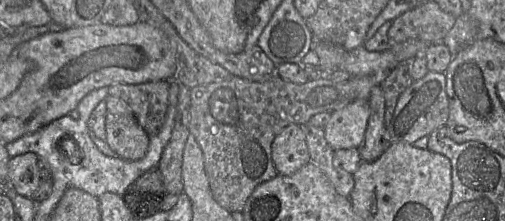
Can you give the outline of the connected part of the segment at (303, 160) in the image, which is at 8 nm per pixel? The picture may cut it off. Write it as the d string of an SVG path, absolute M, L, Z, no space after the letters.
M289 124L277 134L272 143L272 160L278 174L285 176L311 161L301 125Z

